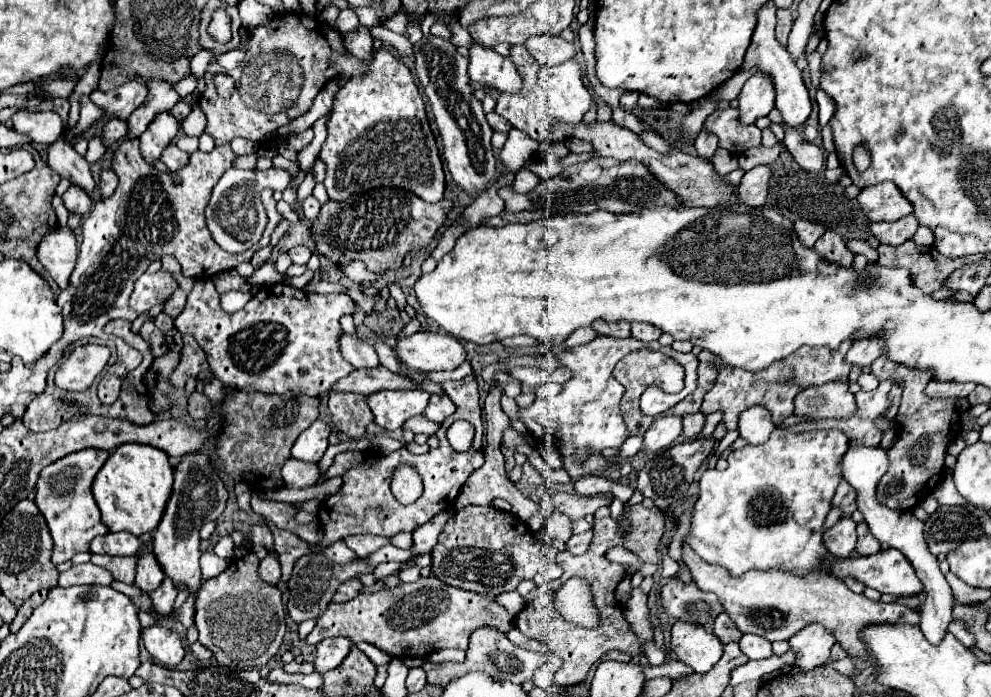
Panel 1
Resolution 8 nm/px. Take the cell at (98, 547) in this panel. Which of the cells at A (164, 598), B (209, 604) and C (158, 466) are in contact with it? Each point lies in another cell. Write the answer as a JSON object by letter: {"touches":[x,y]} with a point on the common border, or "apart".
{"A":"apart","B":"apart","C":{"touches":[125,531]}}

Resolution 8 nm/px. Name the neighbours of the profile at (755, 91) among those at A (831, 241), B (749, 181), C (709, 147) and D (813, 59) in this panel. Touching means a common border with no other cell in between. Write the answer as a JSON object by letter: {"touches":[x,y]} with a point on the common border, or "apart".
{"A":"apart","B":"apart","C":"apart","D":"apart"}

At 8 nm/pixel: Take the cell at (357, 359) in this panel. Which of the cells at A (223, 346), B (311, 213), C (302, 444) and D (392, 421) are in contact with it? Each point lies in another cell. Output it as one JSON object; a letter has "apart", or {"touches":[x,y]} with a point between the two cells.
{"A":{"touches":[341,352]},"B":"apart","C":"apart","D":"apart"}

